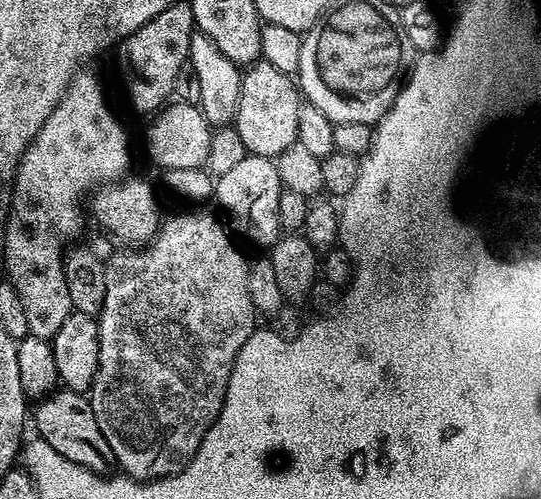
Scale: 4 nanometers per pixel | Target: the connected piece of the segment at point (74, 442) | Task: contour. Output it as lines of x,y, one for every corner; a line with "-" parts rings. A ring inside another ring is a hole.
55,389
53,392
37,399
38,407
32,410
32,426
34,424
37,437
43,438
62,458
72,460
74,466
86,466
95,472
106,472
114,462
114,453
96,420
90,407
90,399
85,393

